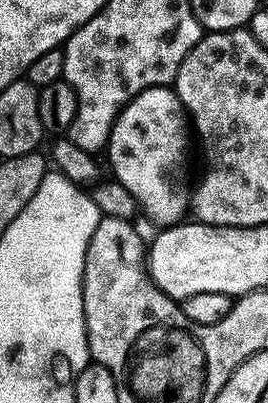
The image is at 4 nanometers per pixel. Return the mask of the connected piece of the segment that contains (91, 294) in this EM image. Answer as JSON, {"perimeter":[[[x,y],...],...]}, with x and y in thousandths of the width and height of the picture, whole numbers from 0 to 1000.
{"perimeter":[[[414,533],[384,538],[343,578],[306,680],[306,754],[321,789],[321,854],[347,898],[440,921],[485,841],[560,801],[679,801],[675,759],[575,705],[537,650],[537,593],[500,576],[504,556]]]}

